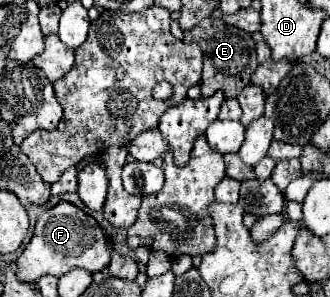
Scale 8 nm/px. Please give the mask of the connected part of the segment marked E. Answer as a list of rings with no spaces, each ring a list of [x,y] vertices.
[[[207,17],[197,27],[185,33],[183,43],[197,43],[203,51],[203,77],[201,77],[201,97],[211,97],[215,91],[223,91],[227,99],[237,97],[243,87],[249,85],[253,71],[257,69],[255,41],[249,33],[229,27],[219,17]]]

